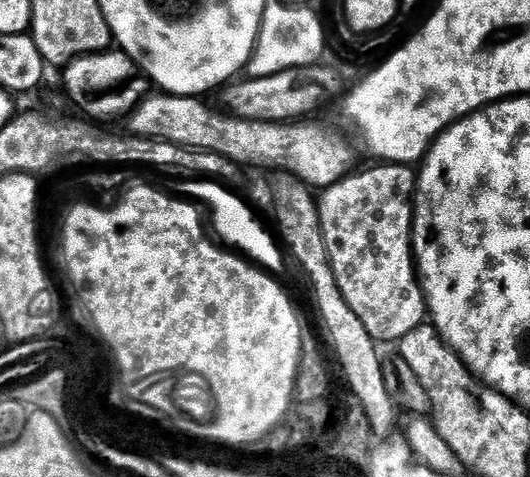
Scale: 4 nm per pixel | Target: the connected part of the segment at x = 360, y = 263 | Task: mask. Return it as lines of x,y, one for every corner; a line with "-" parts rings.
373,164
370,170
350,172
335,184
320,191
317,211
327,244
327,256
335,272
343,300
377,344
408,338
427,318
425,292
421,288
413,256
413,200
417,189
417,174
409,164

